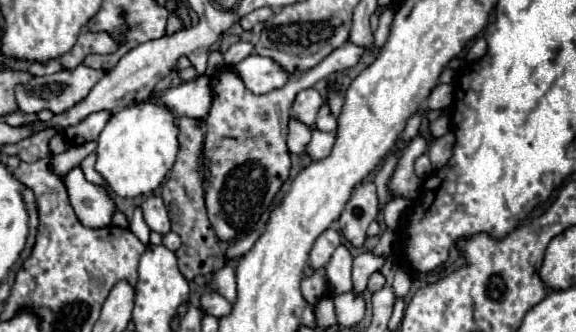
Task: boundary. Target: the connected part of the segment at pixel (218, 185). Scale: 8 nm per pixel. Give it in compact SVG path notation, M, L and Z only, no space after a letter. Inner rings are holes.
M347 42L341 48L333 50L315 68L291 76L291 80L285 86L271 90L263 96L255 96L253 92L249 92L243 86L241 78L231 72L231 68L223 68L211 78L213 106L207 116L205 142L217 142L217 144L211 154L211 166L209 166L211 174L205 188L205 202L207 202L209 222L221 242L235 240L239 236L239 228L253 228L259 222L261 214L273 202L283 182L289 178L291 160L285 140L287 140L289 108L297 92L311 88L315 82L327 78L337 70L355 66L363 52L365 48Z

